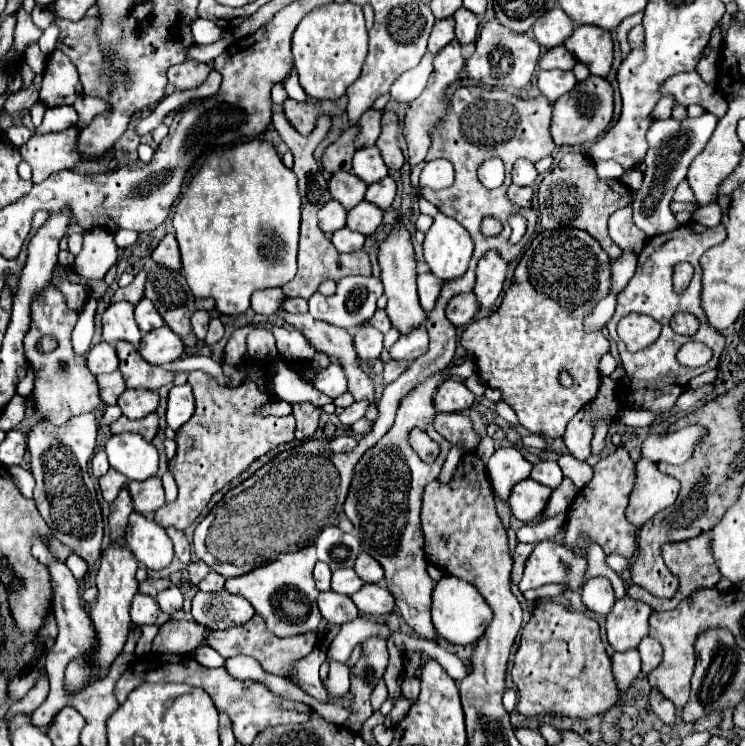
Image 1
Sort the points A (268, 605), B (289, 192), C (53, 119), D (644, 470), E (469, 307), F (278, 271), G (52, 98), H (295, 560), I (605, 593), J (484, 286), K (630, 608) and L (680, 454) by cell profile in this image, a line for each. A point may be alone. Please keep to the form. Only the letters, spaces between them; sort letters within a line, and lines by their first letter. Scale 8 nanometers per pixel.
A H
B F
C
D
E
G
I
J
K
L

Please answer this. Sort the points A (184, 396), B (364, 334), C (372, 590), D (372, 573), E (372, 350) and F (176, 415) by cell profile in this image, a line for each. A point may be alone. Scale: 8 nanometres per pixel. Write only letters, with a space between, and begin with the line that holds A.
A F
B E
C
D

